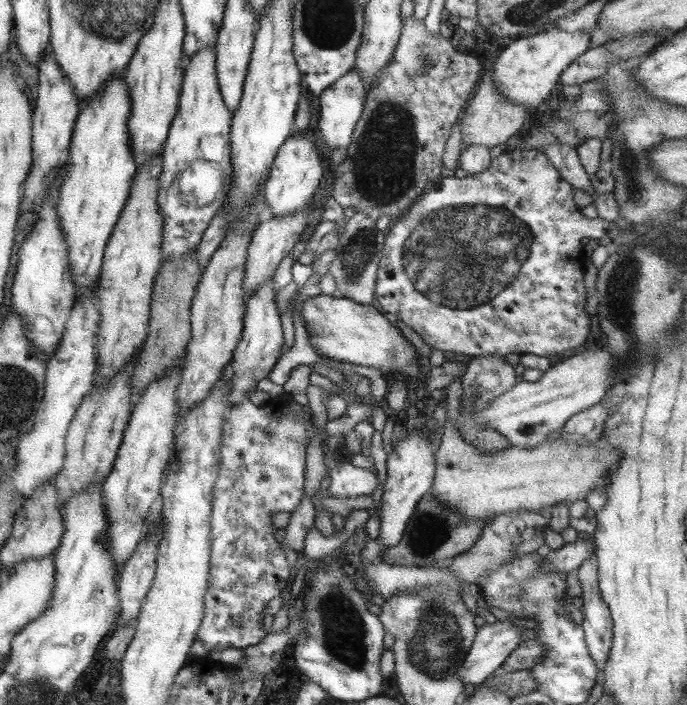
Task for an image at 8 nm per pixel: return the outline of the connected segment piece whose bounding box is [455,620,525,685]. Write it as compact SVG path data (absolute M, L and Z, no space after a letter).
M493 620L477 628L469 650L455 672L461 683L479 685L498 673L509 652L521 642L519 630L524 625L516 621Z

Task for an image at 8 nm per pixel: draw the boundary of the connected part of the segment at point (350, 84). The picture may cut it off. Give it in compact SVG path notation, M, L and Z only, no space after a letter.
M351 68L341 78L337 78L331 86L327 86L323 92L320 92L318 96L320 106L319 134L330 151L335 150L335 148L346 149L349 146L355 124L362 113L367 91L368 89L363 84L363 80L359 78L359 74L356 73L354 68Z

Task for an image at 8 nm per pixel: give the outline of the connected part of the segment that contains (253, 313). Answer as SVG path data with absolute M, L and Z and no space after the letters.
M267 280L267 282L263 282L251 296L245 299L245 314L243 316L243 328L240 334L240 339L238 340L235 348L232 350L232 357L230 369L230 375L227 377L227 389L225 389L225 402L227 402L227 411L225 411L225 415L229 413L229 410L233 408L233 406L237 405L238 402L245 400L251 395L254 390L255 384L259 382L259 380L263 380L263 378L267 378L267 374L271 372L273 366L275 366L275 362L279 360L279 356L281 356L283 346L283 337L281 337L281 323L279 320L279 312L277 312L275 297L273 294L273 282L271 280Z

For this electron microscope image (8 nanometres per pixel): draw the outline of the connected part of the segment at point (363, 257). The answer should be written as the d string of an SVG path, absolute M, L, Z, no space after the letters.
M354 212L346 221L338 240L340 247L334 250L335 256L328 269L335 282L335 295L360 304L374 304L374 284L384 236L385 233L377 230L375 223L363 212Z

